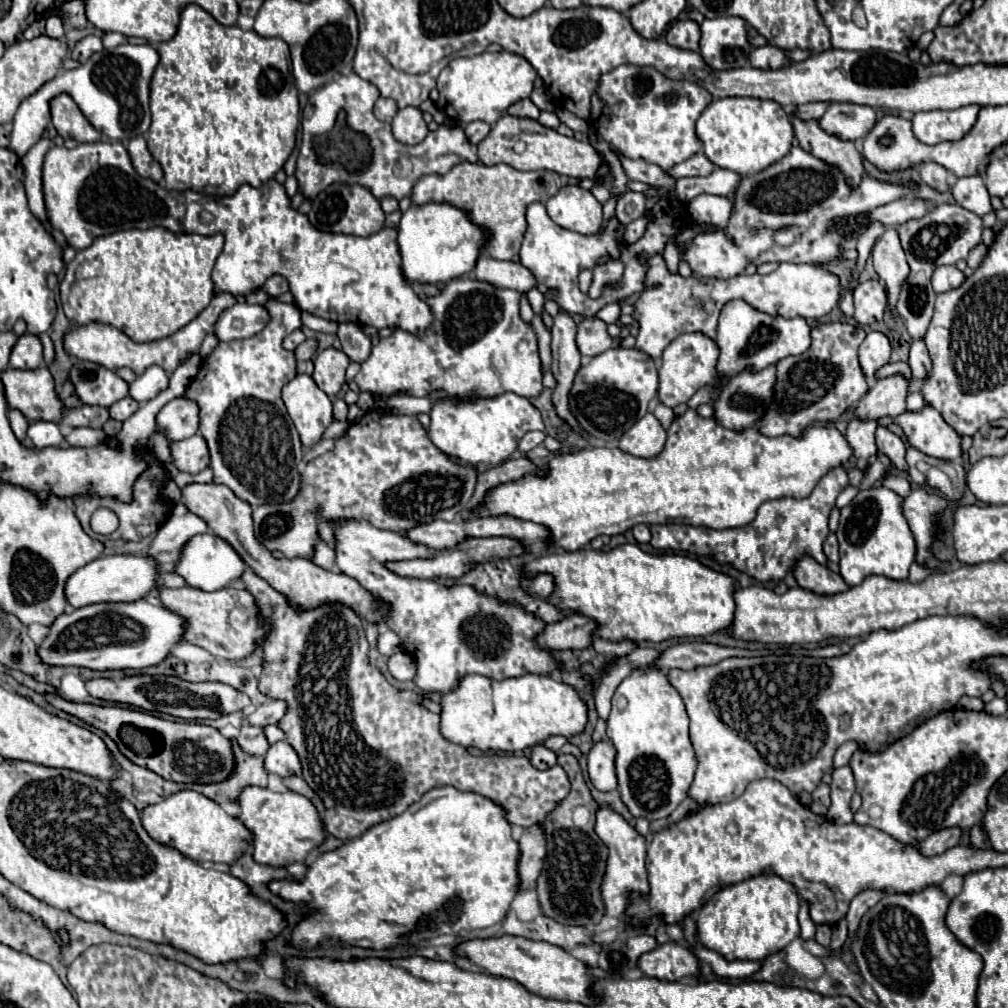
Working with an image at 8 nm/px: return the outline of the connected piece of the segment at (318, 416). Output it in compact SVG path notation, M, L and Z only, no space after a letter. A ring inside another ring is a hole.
M298 374L282 388L282 400L306 448L312 448L332 424L332 402L308 374Z

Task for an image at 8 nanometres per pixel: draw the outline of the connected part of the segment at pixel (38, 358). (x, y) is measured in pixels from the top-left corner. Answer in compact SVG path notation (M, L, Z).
M22 334L12 350L10 366L18 370L34 370L42 366L42 342L36 334Z

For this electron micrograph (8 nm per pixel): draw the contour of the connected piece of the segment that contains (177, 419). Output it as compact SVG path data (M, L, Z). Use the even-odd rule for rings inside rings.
M184 396L174 398L160 410L156 422L158 430L164 432L168 440L190 438L198 432L198 404L194 404L194 400L186 400Z

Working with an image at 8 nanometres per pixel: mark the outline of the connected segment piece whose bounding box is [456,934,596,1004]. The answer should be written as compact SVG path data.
M498 936L498 938L474 938L460 942L456 946L456 954L468 958L476 966L484 968L492 976L502 976L520 982L528 992L538 994L542 998L554 1000L574 1000L582 1004L594 1004L594 996L588 992L592 986L592 976L588 976L588 968L584 962L576 960L570 952L552 946L548 942L534 942L520 936Z

